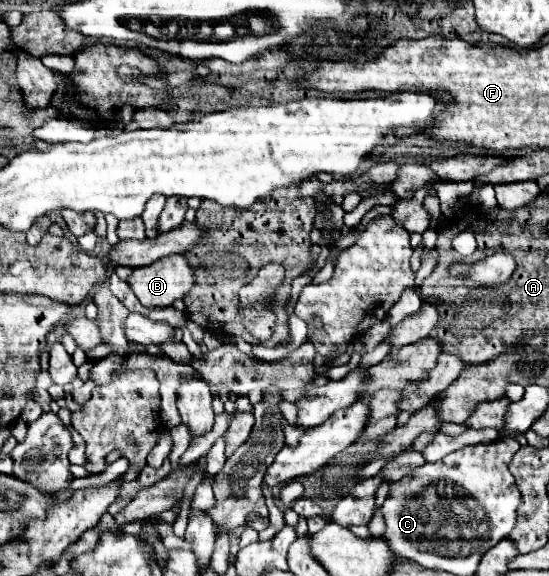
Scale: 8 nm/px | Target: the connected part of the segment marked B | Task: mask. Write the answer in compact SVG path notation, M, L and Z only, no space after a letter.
M182 253L166 255L158 261L154 261L152 265L134 269L132 275L128 277L128 283L144 307L148 307L148 309L170 307L174 301L182 299L194 287L194 269L188 265L186 255L182 255Z

